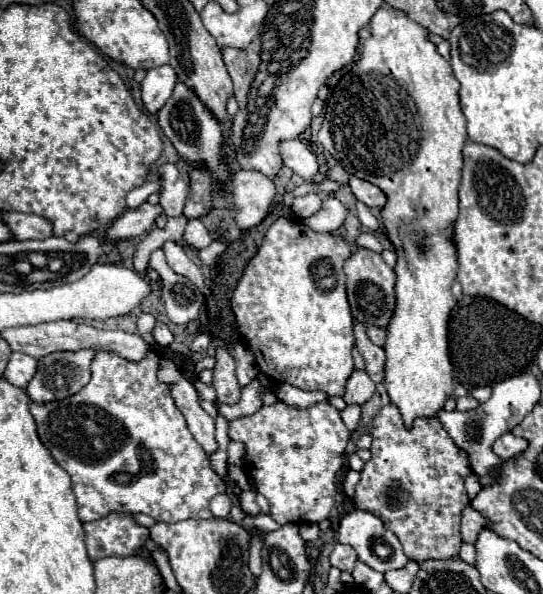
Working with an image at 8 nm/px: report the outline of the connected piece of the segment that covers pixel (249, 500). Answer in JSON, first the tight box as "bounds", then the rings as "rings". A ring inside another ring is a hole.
{"bounds":[241,491,259,513],"rings":[[[243,491],[241,493],[241,507],[245,513],[259,513],[259,505],[255,503],[255,493],[253,491]]]}

